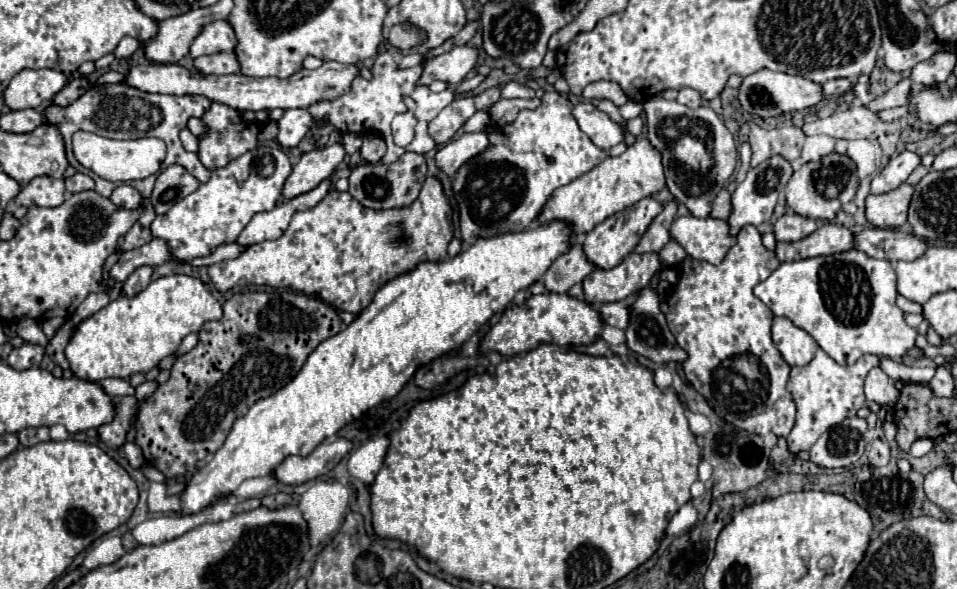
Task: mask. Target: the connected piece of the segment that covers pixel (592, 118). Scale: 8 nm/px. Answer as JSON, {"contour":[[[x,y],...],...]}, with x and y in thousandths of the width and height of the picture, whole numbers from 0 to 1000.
{"contour":[[[602,177],[600,180],[600,197],[604,204],[604,214],[610,228],[614,228],[614,234],[631,251],[637,255],[642,244],[652,241],[652,214],[642,207],[633,190],[627,190],[621,177]]]}

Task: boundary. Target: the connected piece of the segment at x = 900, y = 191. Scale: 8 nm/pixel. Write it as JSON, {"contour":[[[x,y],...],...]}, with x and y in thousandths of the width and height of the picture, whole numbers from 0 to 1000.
{"contour":[[[940,312],[938,319],[905,336],[905,374],[915,387],[938,387],[947,380],[953,316]]]}

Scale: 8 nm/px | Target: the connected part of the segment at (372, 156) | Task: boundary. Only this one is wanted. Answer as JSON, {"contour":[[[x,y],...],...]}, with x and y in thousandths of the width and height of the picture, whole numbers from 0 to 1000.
{"contour":[[[380,228],[378,231],[378,251],[376,251],[376,268],[380,275],[397,275],[399,265],[403,261],[403,244],[397,231],[389,231],[389,228]]]}

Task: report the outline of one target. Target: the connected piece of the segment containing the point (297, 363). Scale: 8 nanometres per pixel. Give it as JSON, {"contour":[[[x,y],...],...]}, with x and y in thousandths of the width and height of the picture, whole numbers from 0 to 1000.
{"contour":[[[286,492],[286,496],[253,496],[253,499],[245,499],[240,509],[236,509],[236,516],[232,520],[234,533],[230,543],[224,543],[224,547],[217,547],[213,550],[213,557],[209,557],[209,577],[207,577],[207,587],[201,591],[199,598],[190,601],[184,618],[180,621],[180,635],[176,642],[176,649],[167,652],[163,659],[163,666],[153,676],[150,683],[146,683],[146,693],[144,693],[144,713],[142,713],[142,754],[148,761],[148,771],[153,778],[153,784],[161,795],[165,795],[173,812],[184,812],[184,808],[192,808],[192,805],[199,805],[203,798],[207,798],[207,784],[213,784],[217,778],[222,778],[226,771],[226,764],[234,754],[236,740],[240,737],[242,730],[242,720],[247,710],[255,706],[261,689],[286,666],[290,666],[297,652],[301,652],[309,632],[313,632],[318,611],[324,604],[324,598],[330,591],[330,584],[334,584],[334,577],[341,577],[343,570],[349,570],[351,564],[355,564],[357,557],[357,547],[353,540],[353,530],[336,513],[334,506],[330,503],[320,503],[320,499],[313,499],[313,496],[303,496],[303,492]]]}

